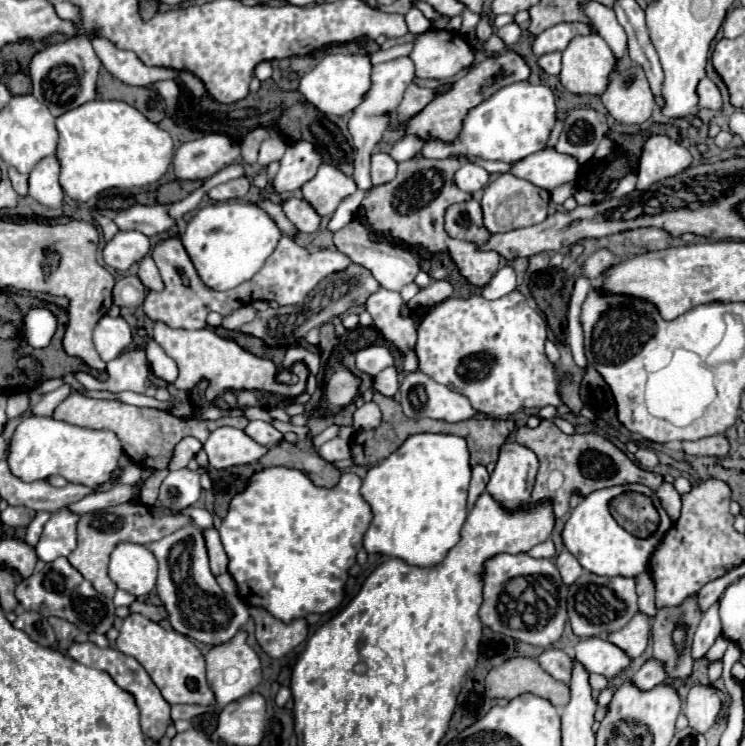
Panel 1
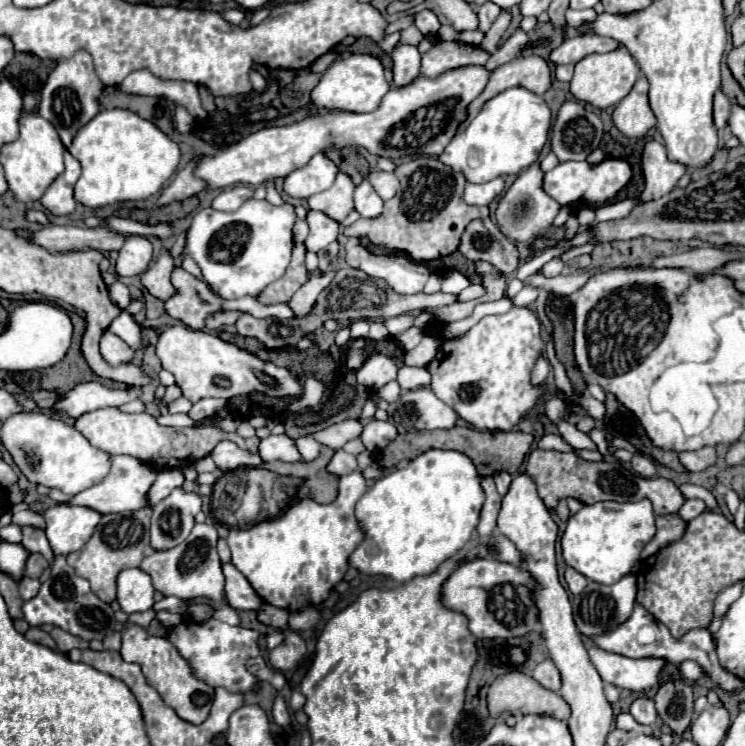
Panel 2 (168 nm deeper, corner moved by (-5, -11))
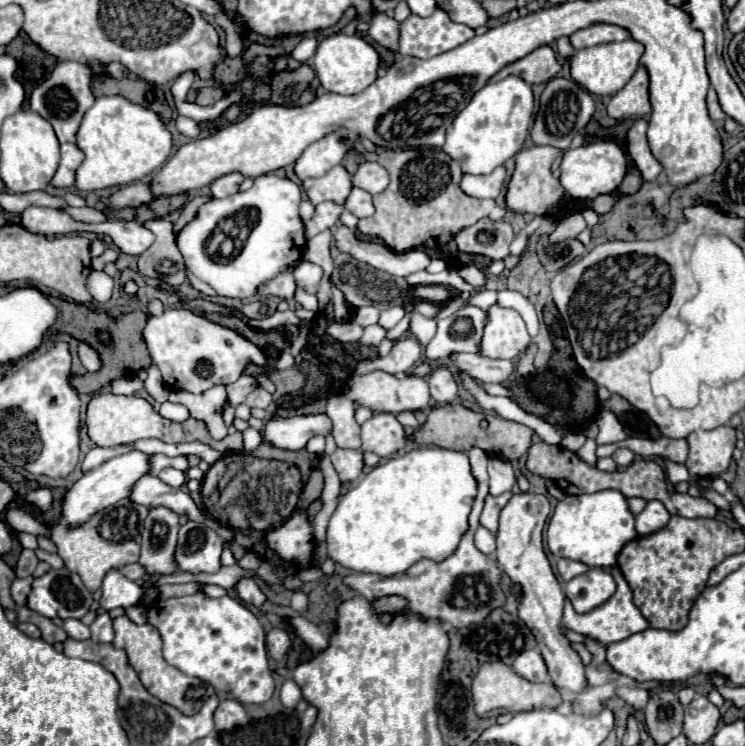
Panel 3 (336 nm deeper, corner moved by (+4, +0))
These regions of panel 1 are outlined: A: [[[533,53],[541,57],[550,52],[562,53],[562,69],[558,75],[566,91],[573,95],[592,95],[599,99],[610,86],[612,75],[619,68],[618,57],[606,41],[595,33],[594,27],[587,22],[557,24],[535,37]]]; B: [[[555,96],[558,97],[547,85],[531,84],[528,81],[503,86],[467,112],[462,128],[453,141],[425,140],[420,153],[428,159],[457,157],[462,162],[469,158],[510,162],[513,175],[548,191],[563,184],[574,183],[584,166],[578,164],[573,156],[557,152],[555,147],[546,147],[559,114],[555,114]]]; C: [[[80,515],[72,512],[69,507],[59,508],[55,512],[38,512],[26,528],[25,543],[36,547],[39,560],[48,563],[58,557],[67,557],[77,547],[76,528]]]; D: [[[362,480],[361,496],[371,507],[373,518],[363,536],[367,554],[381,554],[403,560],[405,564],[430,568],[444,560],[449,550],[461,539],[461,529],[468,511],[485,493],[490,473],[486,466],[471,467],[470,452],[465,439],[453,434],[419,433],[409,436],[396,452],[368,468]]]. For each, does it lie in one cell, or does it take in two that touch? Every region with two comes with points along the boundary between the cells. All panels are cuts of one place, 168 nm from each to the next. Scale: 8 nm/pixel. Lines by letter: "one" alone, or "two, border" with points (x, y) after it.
A: two, border (594, 33), (577, 35), (562, 52)
B: two, border (546, 147), (529, 154), (512, 163)
C: two, border (50, 512), (42, 529), (36, 546)
D: two, border (472, 467), (467, 488), (468, 510)

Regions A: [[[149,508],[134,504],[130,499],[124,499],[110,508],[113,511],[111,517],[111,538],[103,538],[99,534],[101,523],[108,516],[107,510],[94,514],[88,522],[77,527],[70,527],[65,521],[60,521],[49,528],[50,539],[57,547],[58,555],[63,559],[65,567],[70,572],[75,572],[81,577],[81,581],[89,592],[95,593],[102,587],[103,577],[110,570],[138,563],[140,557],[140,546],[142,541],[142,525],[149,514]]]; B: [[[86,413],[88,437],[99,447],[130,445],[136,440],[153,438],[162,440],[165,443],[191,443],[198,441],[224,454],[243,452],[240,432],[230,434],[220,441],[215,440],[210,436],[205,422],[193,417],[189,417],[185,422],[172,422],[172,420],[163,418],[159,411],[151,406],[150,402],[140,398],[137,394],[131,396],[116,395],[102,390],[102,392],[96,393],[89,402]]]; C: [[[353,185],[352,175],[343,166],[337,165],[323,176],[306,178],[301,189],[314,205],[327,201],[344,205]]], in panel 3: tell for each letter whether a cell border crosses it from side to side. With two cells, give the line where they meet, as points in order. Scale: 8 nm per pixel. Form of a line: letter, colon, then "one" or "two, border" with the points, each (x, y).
A: one
B: one
C: one

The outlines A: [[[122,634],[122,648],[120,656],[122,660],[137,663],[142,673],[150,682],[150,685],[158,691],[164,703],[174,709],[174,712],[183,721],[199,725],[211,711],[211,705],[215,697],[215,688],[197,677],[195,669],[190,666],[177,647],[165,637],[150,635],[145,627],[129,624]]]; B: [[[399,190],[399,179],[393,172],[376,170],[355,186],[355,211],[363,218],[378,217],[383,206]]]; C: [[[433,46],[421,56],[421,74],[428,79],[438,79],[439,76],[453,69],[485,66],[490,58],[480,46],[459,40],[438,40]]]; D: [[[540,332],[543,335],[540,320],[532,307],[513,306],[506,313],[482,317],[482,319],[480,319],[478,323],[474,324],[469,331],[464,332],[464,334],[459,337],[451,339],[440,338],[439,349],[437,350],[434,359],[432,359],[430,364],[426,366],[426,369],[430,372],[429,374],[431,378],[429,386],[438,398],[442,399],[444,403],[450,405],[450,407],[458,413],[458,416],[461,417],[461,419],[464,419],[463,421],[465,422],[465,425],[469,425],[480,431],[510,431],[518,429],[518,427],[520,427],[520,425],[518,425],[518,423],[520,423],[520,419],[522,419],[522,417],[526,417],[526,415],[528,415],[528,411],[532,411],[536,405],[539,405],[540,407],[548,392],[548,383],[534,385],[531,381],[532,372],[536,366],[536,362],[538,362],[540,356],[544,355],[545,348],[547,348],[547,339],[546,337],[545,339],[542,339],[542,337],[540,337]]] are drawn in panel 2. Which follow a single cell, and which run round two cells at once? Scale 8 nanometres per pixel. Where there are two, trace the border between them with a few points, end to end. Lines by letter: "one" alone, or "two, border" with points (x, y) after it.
A: one
B: two, border (368, 178), (371, 186), (384, 202)
C: one
D: one

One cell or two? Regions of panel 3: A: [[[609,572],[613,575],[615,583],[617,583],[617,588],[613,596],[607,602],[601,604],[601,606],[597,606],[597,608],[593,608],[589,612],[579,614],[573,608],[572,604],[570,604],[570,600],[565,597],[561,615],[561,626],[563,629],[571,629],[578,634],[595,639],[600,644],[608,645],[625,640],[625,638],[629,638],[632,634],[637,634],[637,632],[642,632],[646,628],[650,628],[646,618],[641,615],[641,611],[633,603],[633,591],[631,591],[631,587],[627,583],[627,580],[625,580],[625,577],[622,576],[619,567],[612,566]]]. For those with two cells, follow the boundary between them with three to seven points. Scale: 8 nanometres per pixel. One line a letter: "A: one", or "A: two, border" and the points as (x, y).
A: one

